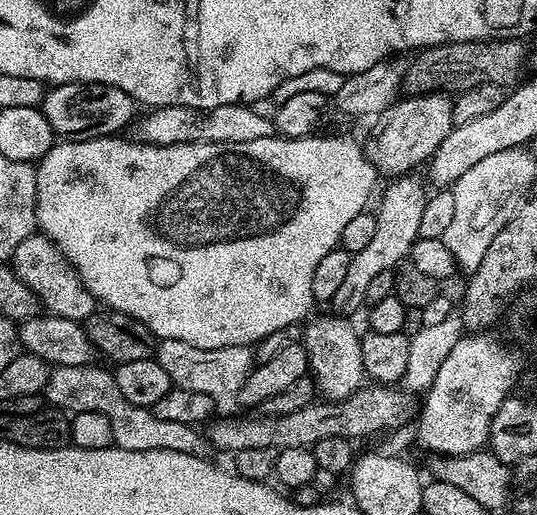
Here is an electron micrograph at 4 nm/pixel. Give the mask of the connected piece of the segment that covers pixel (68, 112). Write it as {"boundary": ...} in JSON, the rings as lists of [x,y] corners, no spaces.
{"boundary":[[[62,82],[53,85],[45,93],[42,109],[57,139],[85,142],[91,138],[119,135],[123,131],[120,129],[137,117],[138,103],[129,94],[122,92],[122,88],[114,88],[110,84]]]}

